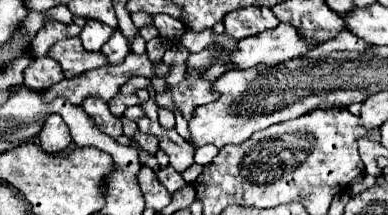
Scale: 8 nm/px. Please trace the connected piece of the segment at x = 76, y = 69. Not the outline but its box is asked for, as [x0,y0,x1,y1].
[48,36,106,78]

